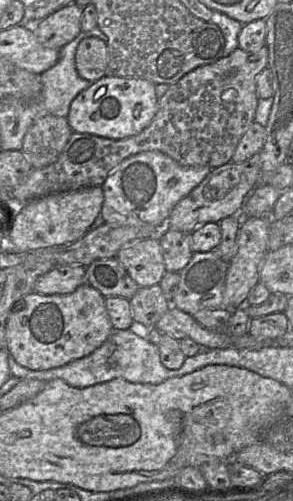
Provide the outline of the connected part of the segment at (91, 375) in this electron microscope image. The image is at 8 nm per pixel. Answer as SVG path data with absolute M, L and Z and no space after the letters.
M114 329L106 341L90 355L71 361L70 363L45 371L32 371L33 376L43 377L44 382L61 379L74 388L85 388L105 383L113 379L124 379L130 383L160 384L172 377L180 377L192 373L207 365L213 358L205 358L204 350L192 357L185 357L183 365L176 370L167 369L160 360L158 346L147 338L142 338L130 329Z

